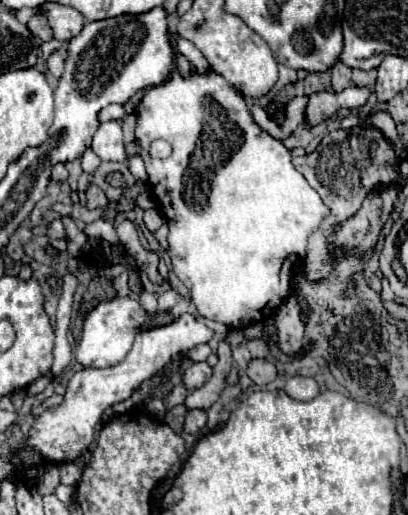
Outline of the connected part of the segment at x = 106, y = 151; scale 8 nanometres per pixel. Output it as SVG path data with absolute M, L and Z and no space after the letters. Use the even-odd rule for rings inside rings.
M104 122L94 134L92 146L90 146L100 160L110 160L110 162L126 162L126 152L124 152L123 131L120 122Z

